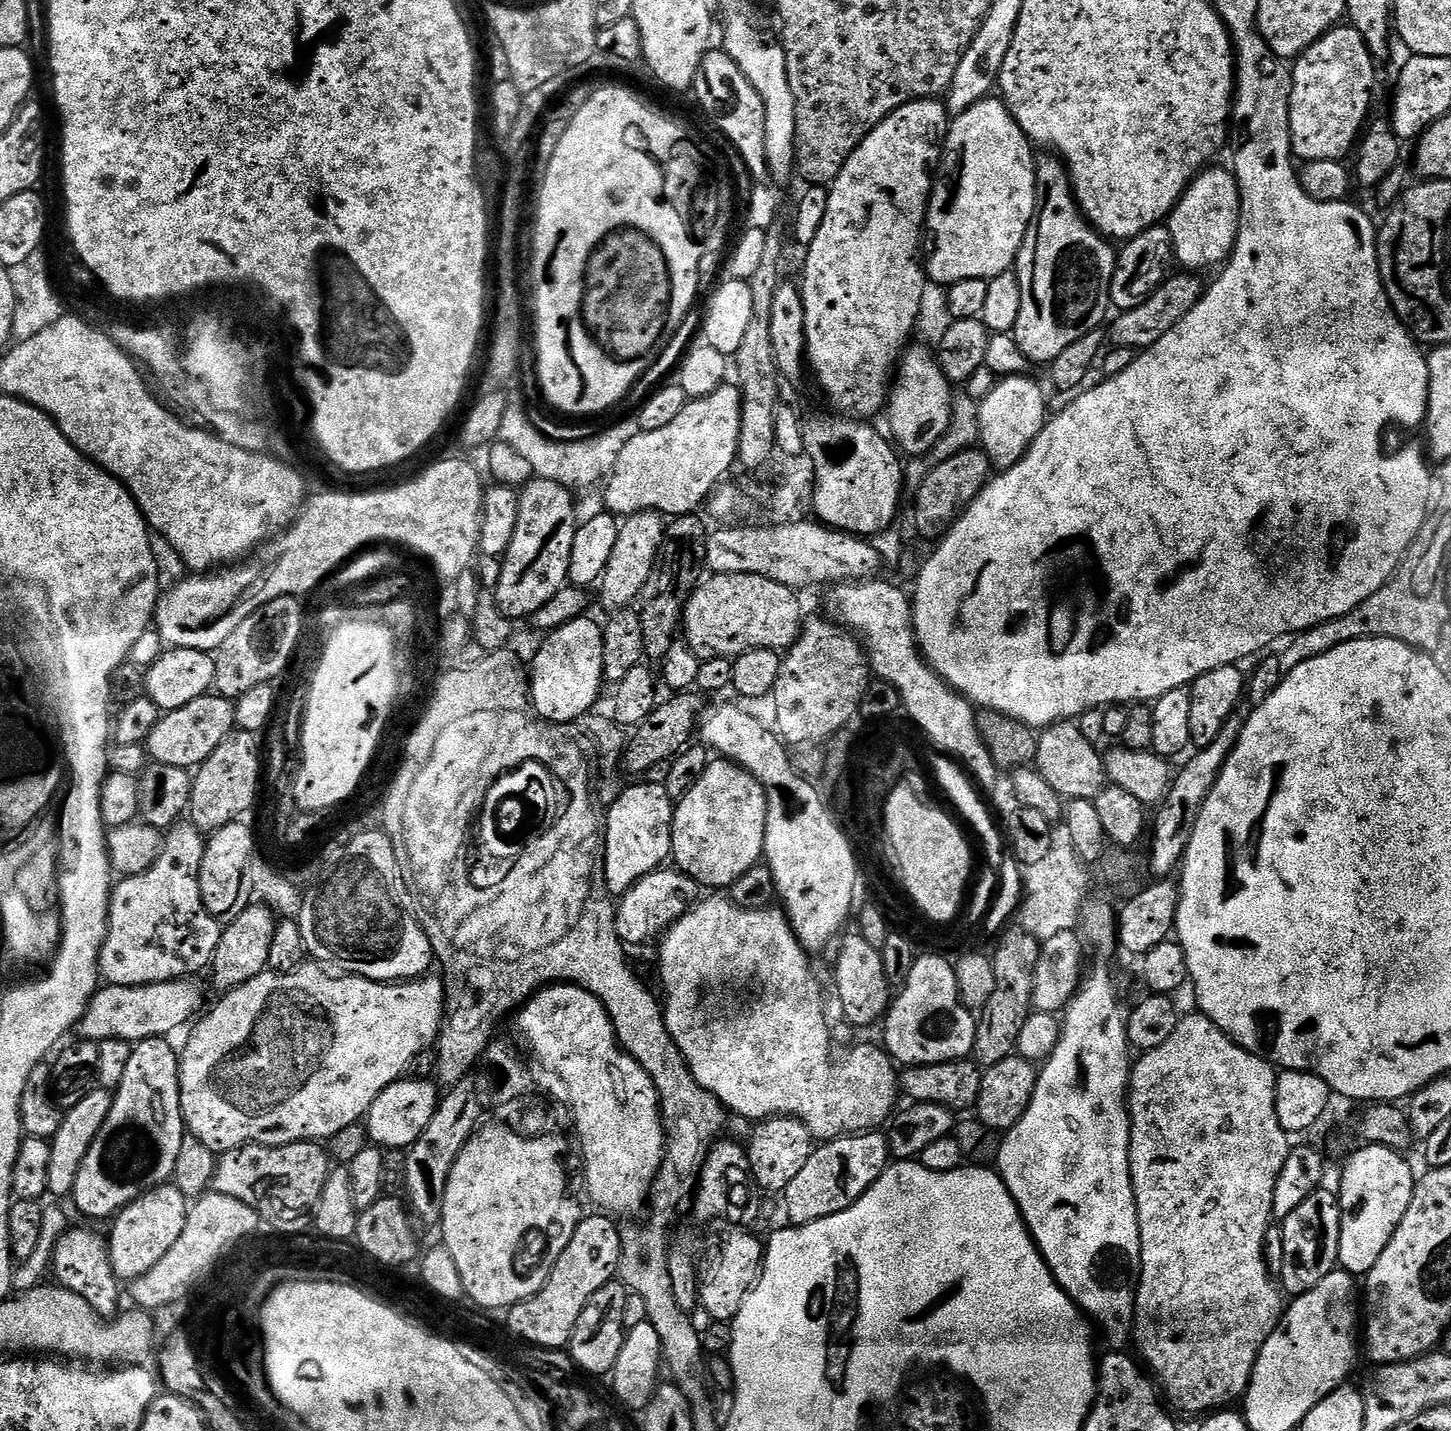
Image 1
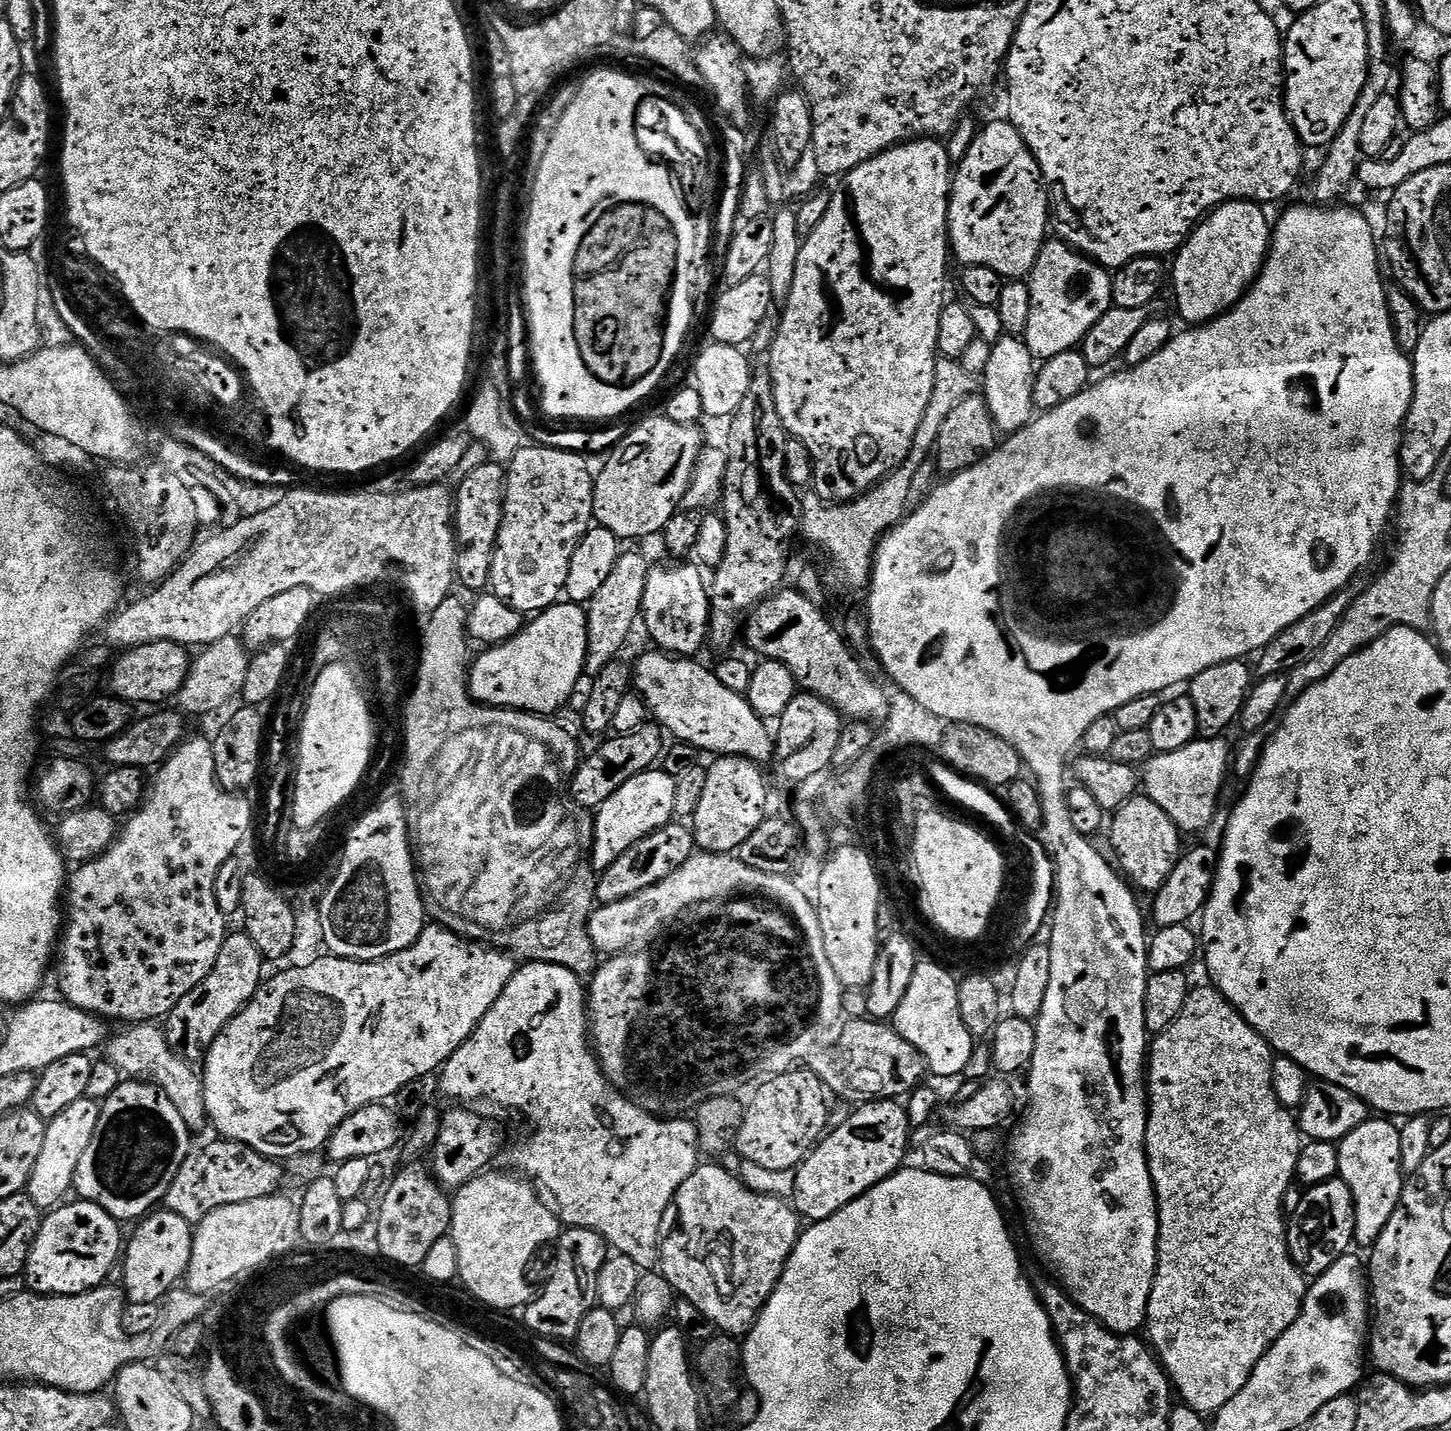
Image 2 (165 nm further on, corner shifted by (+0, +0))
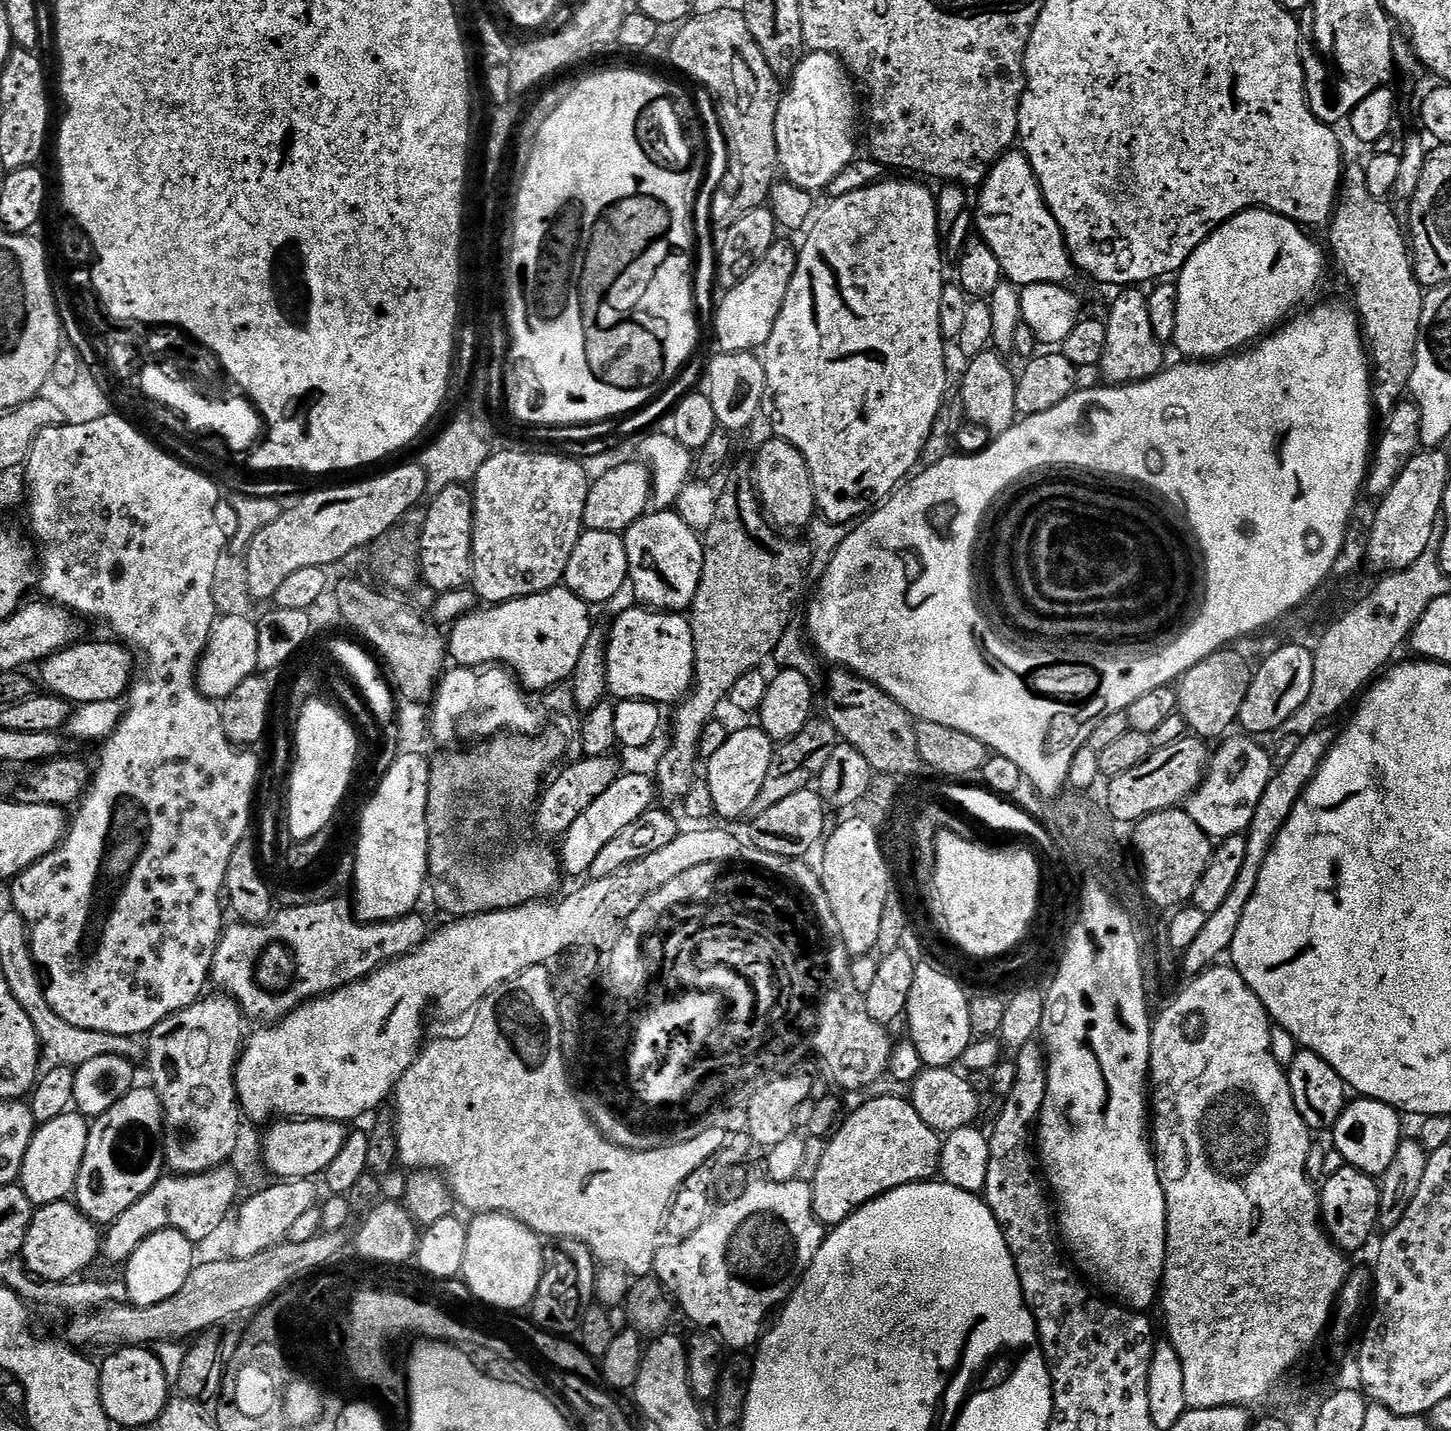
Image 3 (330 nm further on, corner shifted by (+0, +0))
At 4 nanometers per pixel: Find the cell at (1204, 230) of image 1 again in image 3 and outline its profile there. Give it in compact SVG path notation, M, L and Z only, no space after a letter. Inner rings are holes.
M1262 208L1239 212L1214 229L1196 247L1194 254L1190 254L1175 281L1178 322L1174 330L1174 347L1184 355L1181 357L1215 360L1231 356L1281 327L1301 307L1299 304L1303 300L1310 299L1324 276L1324 256L1307 235L1311 236L1296 221Z

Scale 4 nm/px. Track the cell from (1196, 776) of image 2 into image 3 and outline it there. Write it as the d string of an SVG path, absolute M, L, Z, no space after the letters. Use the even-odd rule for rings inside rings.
M1239 735L1228 738L1233 740L1225 739L1225 744L1211 753L1204 779L1186 801L1190 818L1194 818L1194 822L1198 822L1206 835L1216 842L1247 833L1254 810L1258 810L1258 802L1262 794L1266 794L1266 786L1274 774L1274 760L1269 749L1267 752L1255 744L1255 739Z

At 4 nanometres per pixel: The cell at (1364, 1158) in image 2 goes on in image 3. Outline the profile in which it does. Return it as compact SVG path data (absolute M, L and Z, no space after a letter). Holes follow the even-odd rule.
M1356 1098L1344 1109L1342 1118L1338 1118L1336 1127L1331 1129L1330 1137L1334 1143L1334 1151L1342 1154L1345 1165L1362 1170L1367 1176L1382 1177L1390 1170L1390 1162L1394 1162L1394 1154L1398 1154L1398 1146L1402 1139L1400 1133L1401 1113L1377 1100Z

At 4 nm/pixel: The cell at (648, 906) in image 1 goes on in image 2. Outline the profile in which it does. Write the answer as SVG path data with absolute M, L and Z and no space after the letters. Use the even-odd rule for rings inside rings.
M673 822L654 830L654 834L634 842L634 846L630 846L622 858L599 873L596 881L597 901L600 904L613 904L616 900L625 900L662 882L662 878L670 875L675 865L686 862L696 851L696 837L687 823Z

